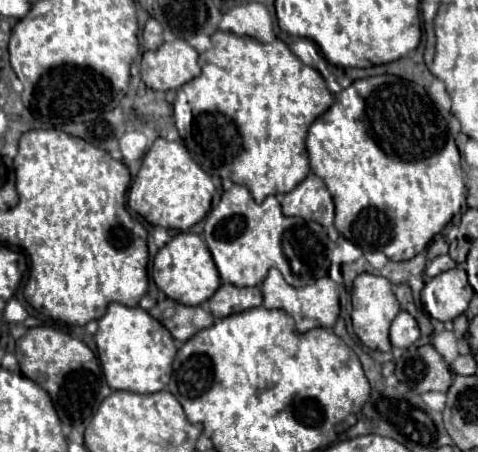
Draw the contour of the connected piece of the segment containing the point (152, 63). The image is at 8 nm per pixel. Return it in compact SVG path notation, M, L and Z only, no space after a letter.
M183 38L165 42L155 52L143 52L141 80L151 90L177 90L201 74L197 56L197 50Z

